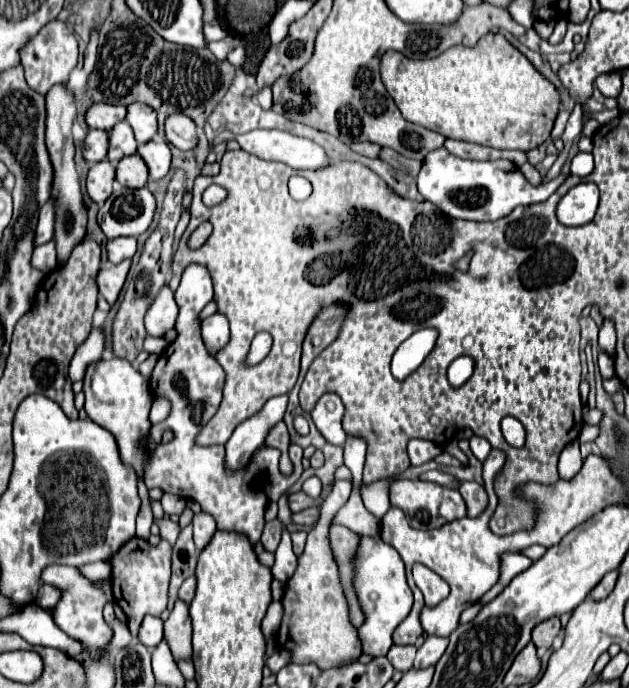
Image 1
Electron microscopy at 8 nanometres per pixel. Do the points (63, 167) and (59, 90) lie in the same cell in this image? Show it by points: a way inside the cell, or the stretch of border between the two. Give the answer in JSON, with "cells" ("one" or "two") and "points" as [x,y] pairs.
{"cells":"one","points":[[66,159],[65,115]]}

